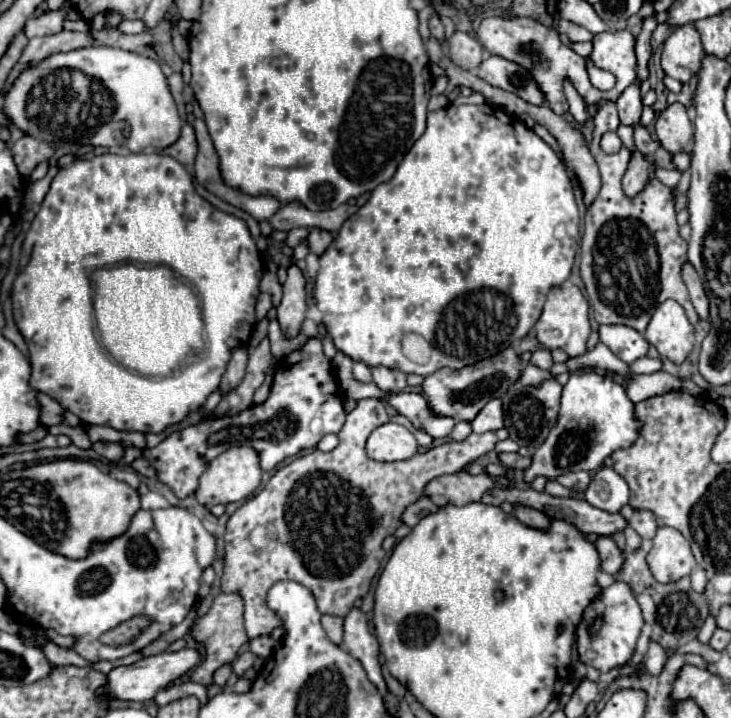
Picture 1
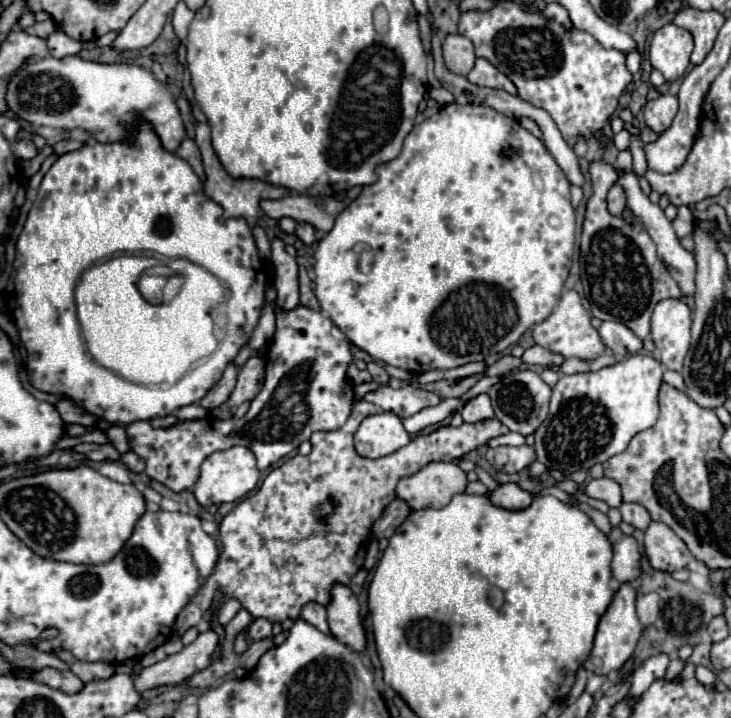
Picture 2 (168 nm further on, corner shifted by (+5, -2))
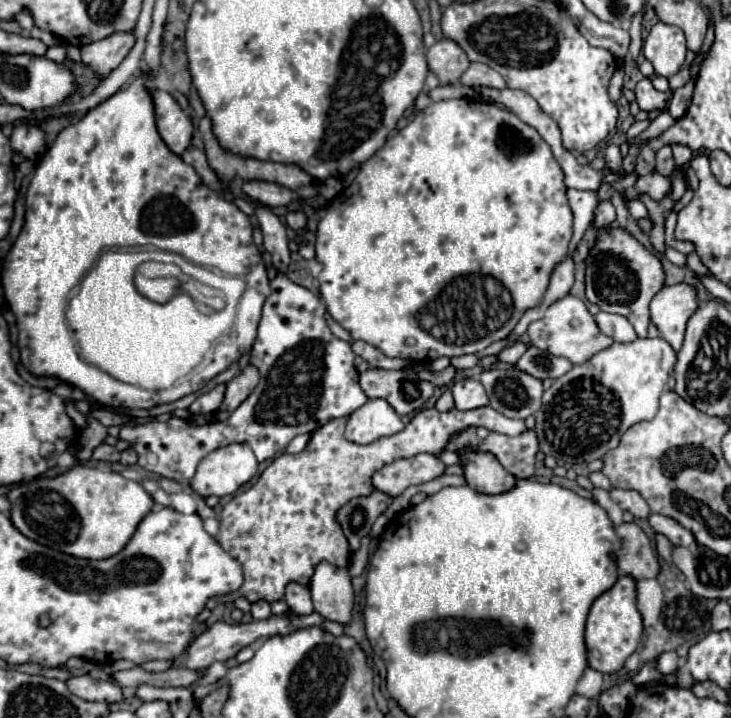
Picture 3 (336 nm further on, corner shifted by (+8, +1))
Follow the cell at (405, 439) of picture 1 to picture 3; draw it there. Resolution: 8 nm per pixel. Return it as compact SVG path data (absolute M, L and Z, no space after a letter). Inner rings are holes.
M368 400L362 408L350 414L346 424L346 440L354 444L372 444L384 436L394 436L402 430L404 430L404 424L400 416L394 412L394 408L390 408L390 404L386 404L386 400Z

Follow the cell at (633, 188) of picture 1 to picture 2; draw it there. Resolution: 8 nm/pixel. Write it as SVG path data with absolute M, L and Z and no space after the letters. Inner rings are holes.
M613 185L607 193L607 209L611 215L623 215L625 211L625 193L619 185Z

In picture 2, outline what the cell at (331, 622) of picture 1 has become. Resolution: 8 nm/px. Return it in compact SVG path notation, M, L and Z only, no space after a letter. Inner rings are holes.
M307 603L307 605L301 609L299 619L303 619L303 621L311 623L313 627L317 627L317 629L319 629L319 631L323 631L323 633L329 633L325 607L321 607L319 603Z

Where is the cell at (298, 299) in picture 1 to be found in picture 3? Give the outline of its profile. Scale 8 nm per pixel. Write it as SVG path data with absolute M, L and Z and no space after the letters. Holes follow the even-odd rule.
M258 206L256 208L256 218L258 218L260 226L262 226L264 248L272 254L274 268L284 274L288 270L288 264L290 264L290 250L288 250L286 226L266 206Z

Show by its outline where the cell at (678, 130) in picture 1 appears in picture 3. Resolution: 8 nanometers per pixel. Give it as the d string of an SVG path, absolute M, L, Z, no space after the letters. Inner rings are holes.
M644 78L636 84L634 94L636 94L636 102L638 102L640 110L644 110L644 112L666 110L666 106L668 106L668 94L654 90L654 86L648 78Z

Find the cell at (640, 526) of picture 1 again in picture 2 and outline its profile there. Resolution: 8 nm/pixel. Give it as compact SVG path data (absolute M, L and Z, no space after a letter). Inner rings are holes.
M621 503L621 515L623 515L623 521L625 523L631 523L633 527L645 531L647 525L651 523L651 517L649 517L649 511L645 507L641 507L639 503Z

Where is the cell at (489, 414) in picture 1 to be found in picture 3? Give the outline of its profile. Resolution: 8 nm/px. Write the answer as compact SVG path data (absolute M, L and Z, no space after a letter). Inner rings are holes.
M466 378L462 382L454 382L452 394L454 394L454 400L456 400L456 408L462 410L462 412L488 406L486 390L482 388L482 384L478 380Z

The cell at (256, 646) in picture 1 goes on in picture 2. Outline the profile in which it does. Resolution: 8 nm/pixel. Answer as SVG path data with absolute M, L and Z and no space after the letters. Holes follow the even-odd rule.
M253 619L253 623L249 625L249 637L253 641L259 641L259 639L265 639L271 635L271 623L269 619Z

